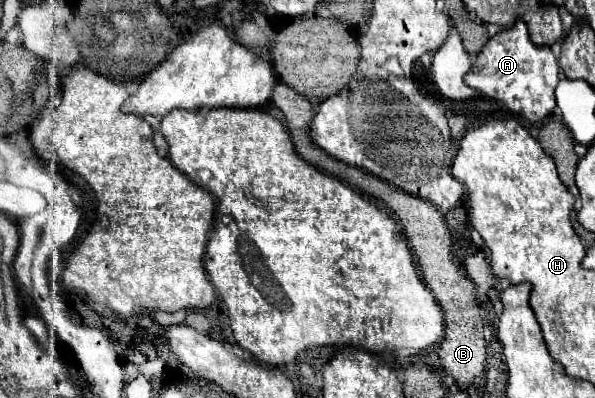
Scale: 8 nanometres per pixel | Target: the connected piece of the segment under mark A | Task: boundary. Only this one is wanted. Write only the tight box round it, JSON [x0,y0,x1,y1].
[466,21,558,123]

